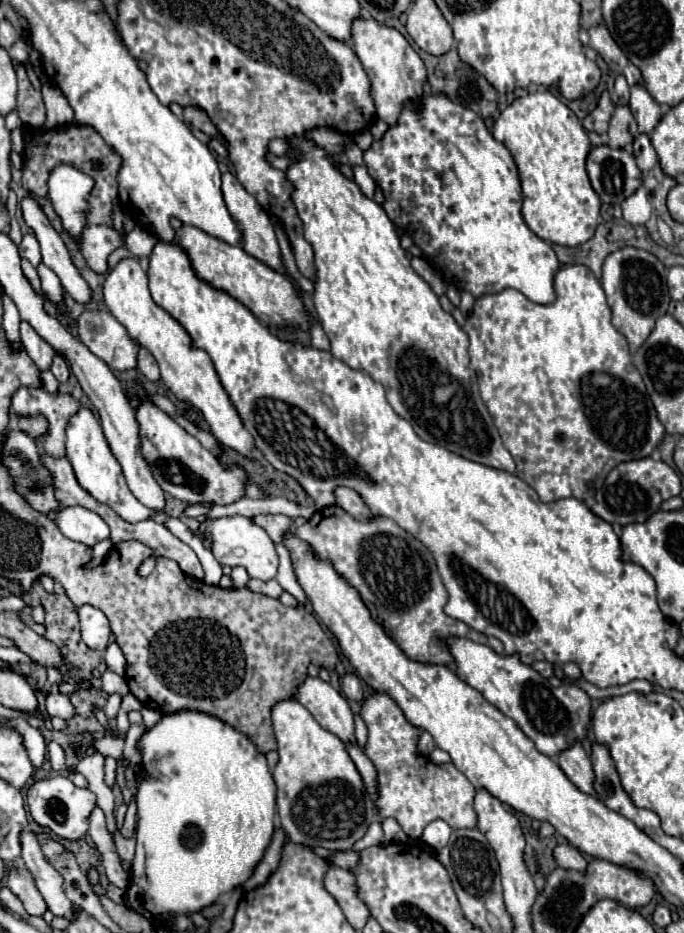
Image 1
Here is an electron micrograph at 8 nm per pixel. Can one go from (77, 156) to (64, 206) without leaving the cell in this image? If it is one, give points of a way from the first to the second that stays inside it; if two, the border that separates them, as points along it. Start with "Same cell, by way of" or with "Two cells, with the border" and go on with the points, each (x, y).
Two cells, with the border (54, 169), (62, 164), (72, 165), (81, 173), (86, 173), (92, 178)

